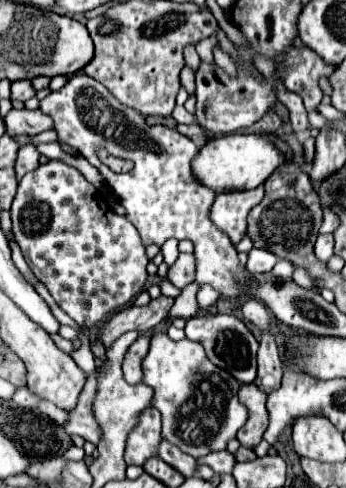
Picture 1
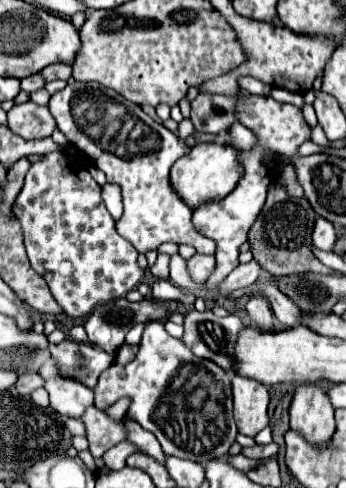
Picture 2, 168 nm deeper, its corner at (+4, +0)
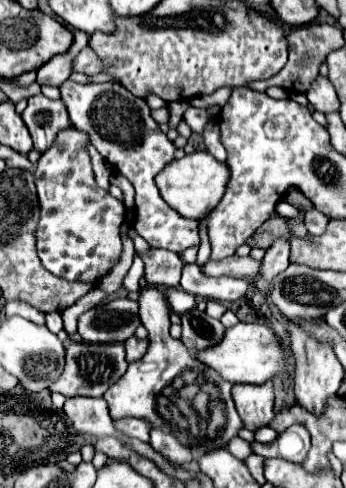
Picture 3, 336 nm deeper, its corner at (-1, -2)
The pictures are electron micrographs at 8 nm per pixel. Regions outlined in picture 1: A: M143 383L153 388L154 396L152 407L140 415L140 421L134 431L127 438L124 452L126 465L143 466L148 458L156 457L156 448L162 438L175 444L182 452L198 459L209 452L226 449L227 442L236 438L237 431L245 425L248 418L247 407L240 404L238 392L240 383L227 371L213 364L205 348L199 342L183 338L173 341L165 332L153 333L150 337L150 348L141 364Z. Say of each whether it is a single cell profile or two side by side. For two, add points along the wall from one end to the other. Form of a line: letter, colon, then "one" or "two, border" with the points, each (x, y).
A: two, border (152, 407), (160, 414), (160, 433), (162, 437)

